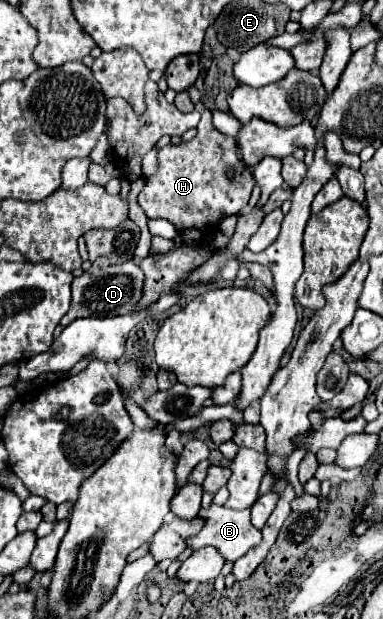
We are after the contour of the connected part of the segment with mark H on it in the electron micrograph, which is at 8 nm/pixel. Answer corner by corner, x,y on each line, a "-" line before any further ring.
209,109
201,113
197,135
191,141
161,147
157,151
157,161
159,167
155,175
147,177
145,187
137,195
137,203
147,219
167,219
179,233
195,227
203,235
209,235
223,217
239,215
249,203
255,185
253,175
237,159
235,141
213,127

